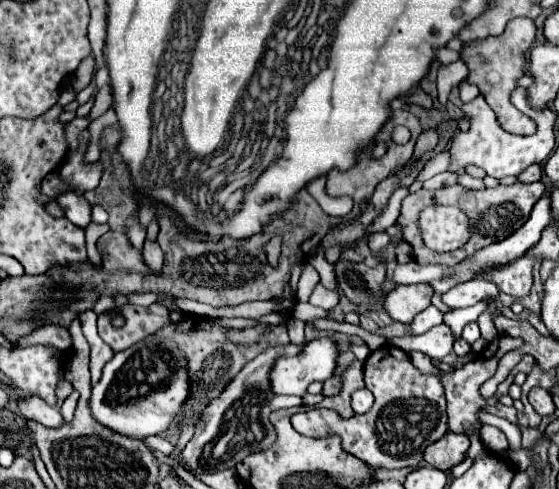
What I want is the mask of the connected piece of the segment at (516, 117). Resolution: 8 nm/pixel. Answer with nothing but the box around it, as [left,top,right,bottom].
[461,17,535,135]

